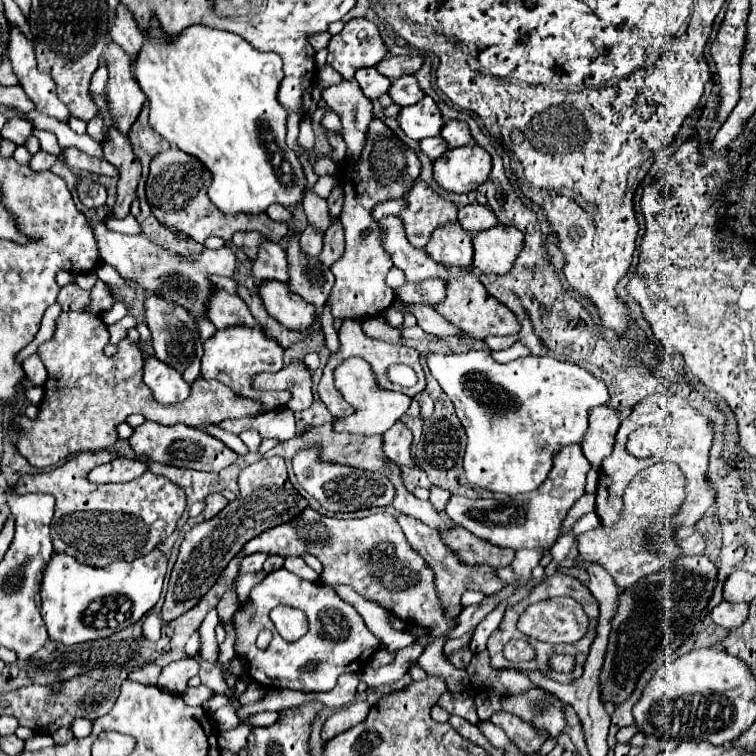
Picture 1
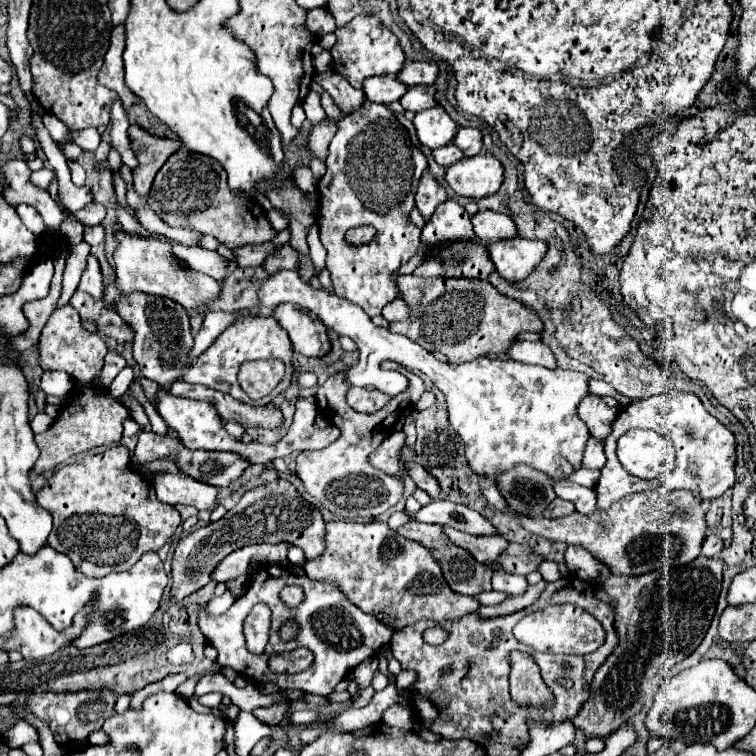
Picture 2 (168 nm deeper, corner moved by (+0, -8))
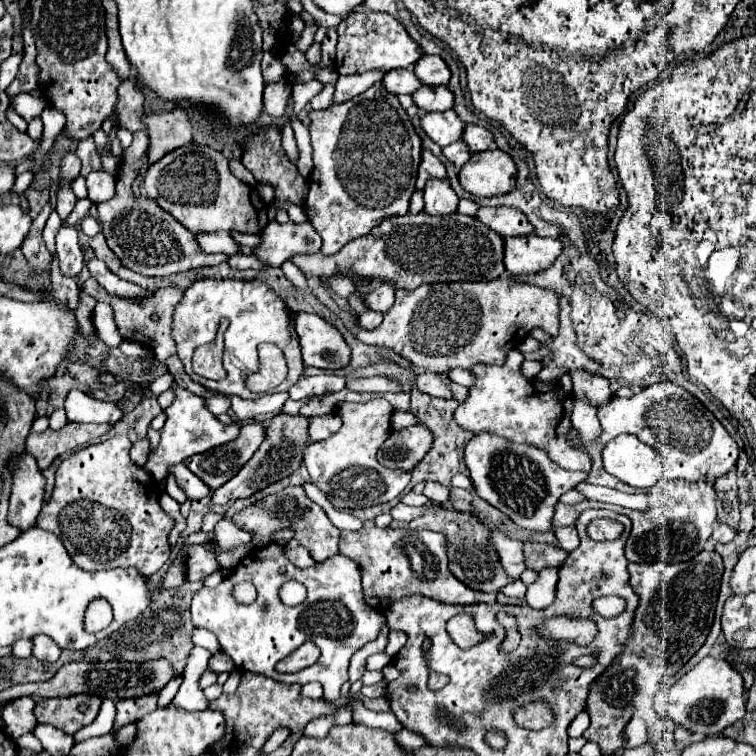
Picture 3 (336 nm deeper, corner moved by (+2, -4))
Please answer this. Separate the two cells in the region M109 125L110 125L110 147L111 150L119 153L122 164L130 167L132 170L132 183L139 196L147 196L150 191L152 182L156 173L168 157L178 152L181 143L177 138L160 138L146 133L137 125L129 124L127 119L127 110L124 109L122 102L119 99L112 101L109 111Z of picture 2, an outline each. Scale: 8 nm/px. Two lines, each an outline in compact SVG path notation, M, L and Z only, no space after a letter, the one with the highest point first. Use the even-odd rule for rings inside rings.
M116 99L112 101L109 114L111 150L119 153L122 164L134 170L138 166L139 160L136 159L134 150L131 148L131 141L128 138L129 121L127 119L127 110L124 109L122 102Z
M129 124L127 132L129 141L131 141L131 148L134 150L136 159L139 160L138 166L132 170L133 187L139 196L146 197L150 191L156 173L160 171L160 168L164 163L166 163L168 157L178 152L181 143L177 138L170 139L152 136L151 134L146 133L146 131L141 129L139 126L133 124Z

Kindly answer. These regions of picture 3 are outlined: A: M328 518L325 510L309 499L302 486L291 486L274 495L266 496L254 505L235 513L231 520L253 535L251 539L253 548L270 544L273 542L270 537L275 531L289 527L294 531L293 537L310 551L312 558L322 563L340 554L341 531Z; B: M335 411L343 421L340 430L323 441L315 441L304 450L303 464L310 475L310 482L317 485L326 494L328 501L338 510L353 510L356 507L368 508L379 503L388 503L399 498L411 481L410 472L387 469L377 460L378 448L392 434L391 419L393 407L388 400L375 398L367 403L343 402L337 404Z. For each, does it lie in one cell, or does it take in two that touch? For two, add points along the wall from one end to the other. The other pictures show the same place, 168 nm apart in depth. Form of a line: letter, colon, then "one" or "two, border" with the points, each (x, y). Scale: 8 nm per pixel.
A: one
B: one

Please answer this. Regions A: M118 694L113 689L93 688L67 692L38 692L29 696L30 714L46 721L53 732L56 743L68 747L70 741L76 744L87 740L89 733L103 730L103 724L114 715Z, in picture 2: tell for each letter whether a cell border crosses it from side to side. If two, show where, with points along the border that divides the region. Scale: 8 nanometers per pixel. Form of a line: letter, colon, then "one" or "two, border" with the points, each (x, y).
A: one

